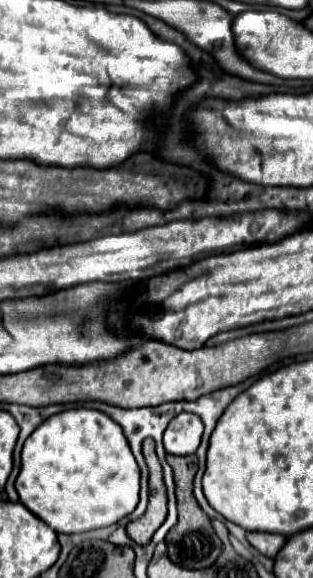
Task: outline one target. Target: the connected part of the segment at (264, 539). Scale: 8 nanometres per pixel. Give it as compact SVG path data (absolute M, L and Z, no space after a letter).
M248 532L248 542L264 556L276 558L280 548L286 542L286 536L282 534L268 534L268 532Z

